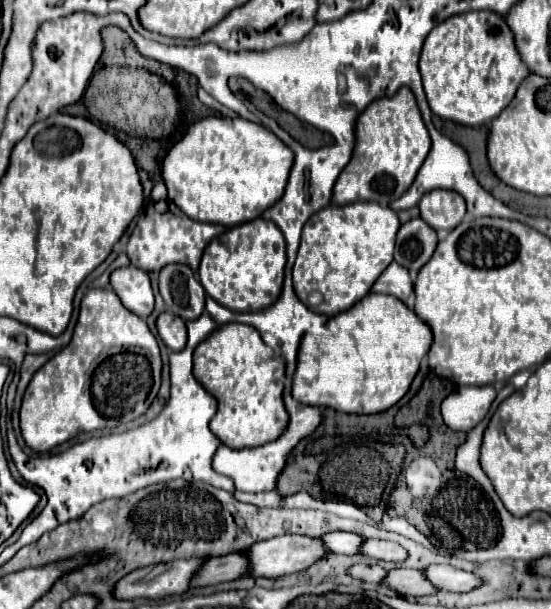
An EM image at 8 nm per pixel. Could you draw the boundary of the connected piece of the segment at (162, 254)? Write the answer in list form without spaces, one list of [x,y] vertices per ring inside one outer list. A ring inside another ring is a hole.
[[[158,201],[150,203],[140,211],[138,223],[130,233],[126,253],[134,267],[144,271],[160,271],[166,263],[186,263],[190,269],[198,269],[198,259],[210,239],[218,237],[226,227],[224,225],[208,225],[186,217],[174,203]]]

